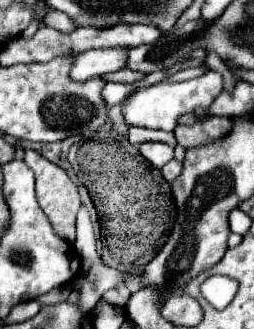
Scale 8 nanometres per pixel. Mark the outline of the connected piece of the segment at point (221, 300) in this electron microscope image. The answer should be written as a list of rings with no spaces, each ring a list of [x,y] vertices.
[[[211,275],[201,283],[201,295],[215,307],[223,309],[229,305],[233,295],[237,293],[237,281],[225,275]]]

